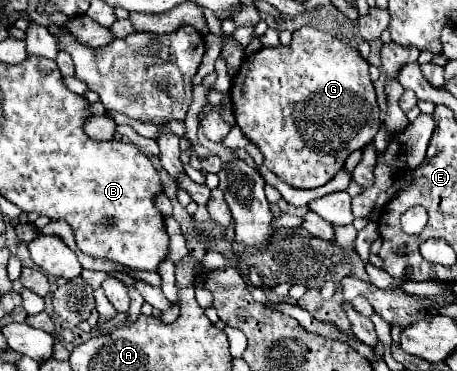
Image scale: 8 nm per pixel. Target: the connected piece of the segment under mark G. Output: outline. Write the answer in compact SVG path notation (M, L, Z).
M301 26L293 32L289 46L261 48L243 58L241 68L231 78L229 96L233 100L233 114L241 132L261 150L265 166L293 188L311 190L327 184L343 166L353 150L365 148L377 134L379 106L375 100L373 82L369 78L369 64L361 54L313 26Z

